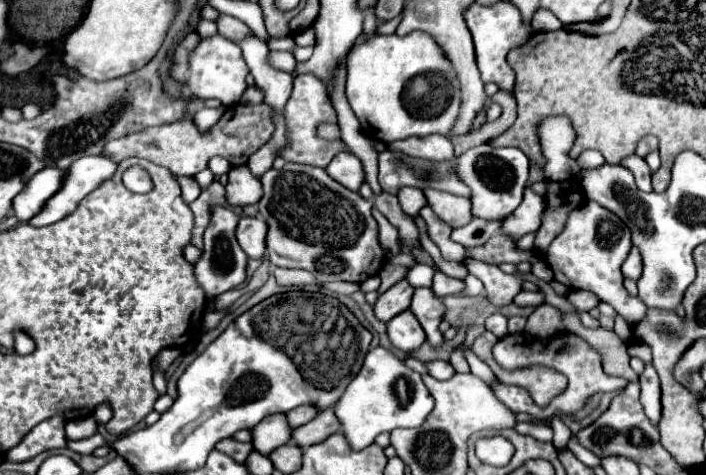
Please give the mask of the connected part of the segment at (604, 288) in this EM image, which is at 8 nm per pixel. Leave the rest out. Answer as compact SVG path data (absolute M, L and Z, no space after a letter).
M587 201L583 207L571 211L565 229L547 249L547 263L553 271L555 281L571 289L583 289L595 293L601 301L609 303L625 321L633 327L643 321L647 309L637 297L629 297L623 287L621 265L627 259L631 249L631 231L629 227L615 217L609 209L601 207L595 201Z

